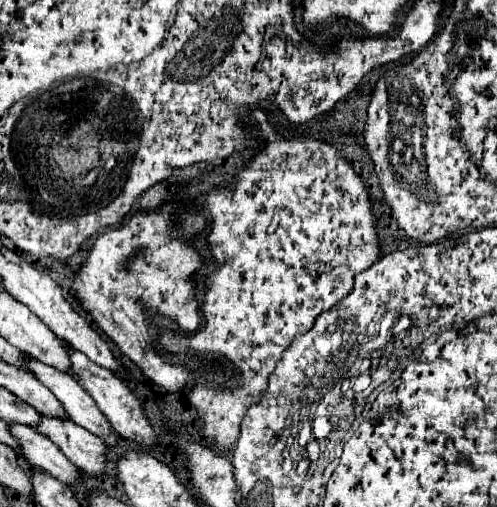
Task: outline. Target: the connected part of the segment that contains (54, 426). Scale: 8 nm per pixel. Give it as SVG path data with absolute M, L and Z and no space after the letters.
M43 416L37 430L45 434L51 442L55 442L61 452L85 474L101 476L105 472L105 444L97 436L77 426L73 420L57 420Z

